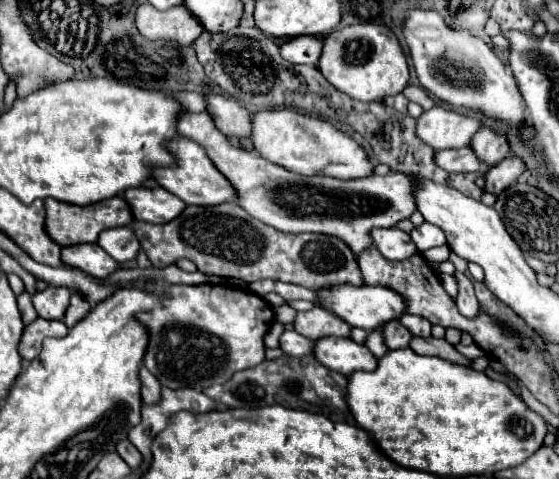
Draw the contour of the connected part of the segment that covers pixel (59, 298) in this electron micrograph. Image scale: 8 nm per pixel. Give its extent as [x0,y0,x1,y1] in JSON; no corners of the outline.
[37,286,71,320]

